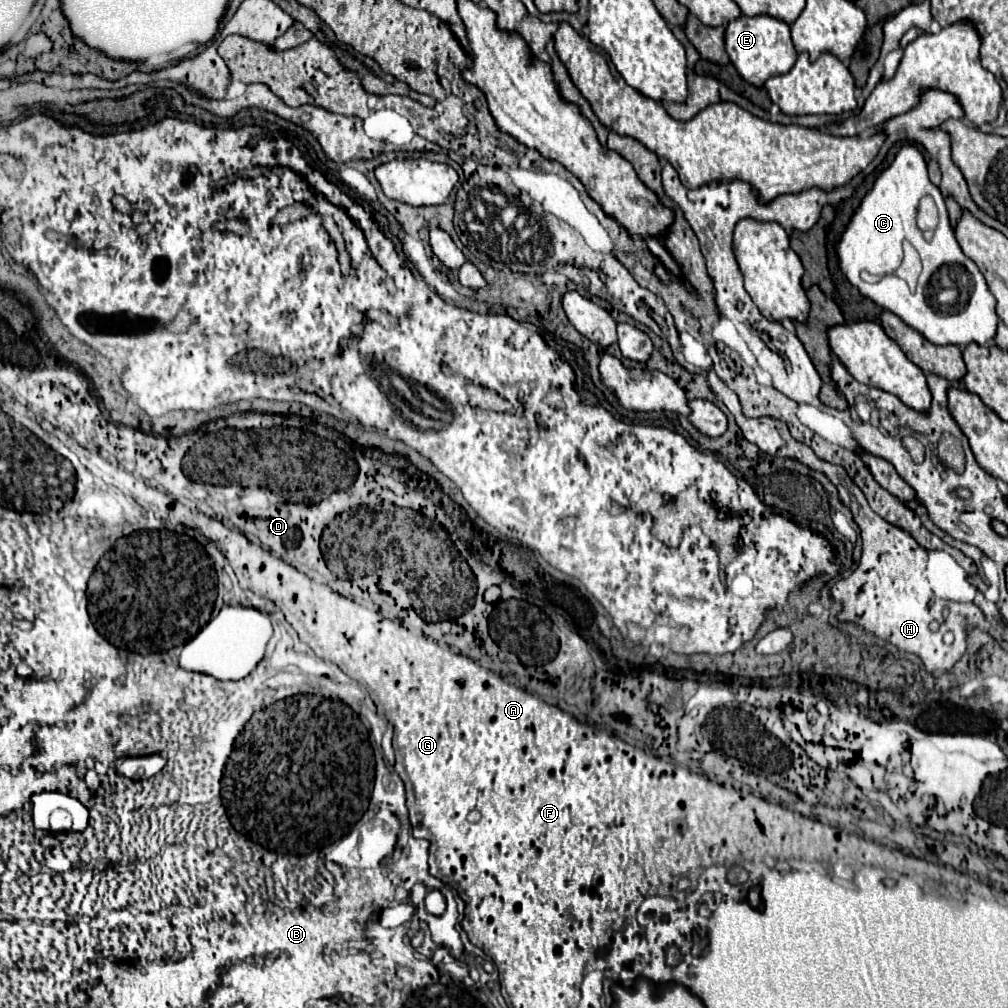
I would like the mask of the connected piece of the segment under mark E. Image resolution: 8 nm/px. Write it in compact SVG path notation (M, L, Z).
M740 16L732 20L726 28L726 52L730 62L736 66L738 74L752 86L764 86L764 82L772 76L780 76L792 70L796 64L796 48L790 40L790 26L772 16Z

